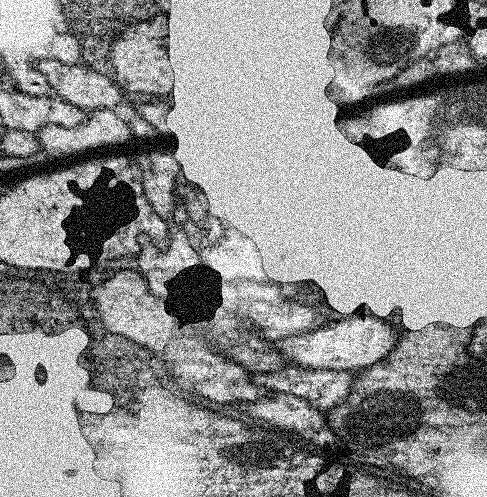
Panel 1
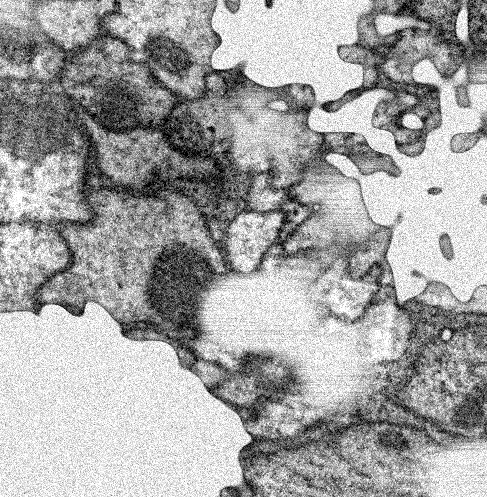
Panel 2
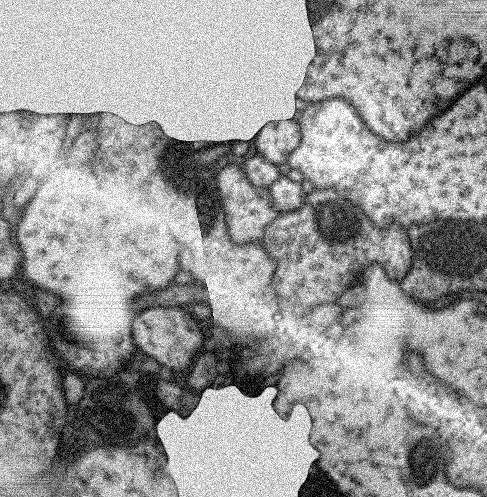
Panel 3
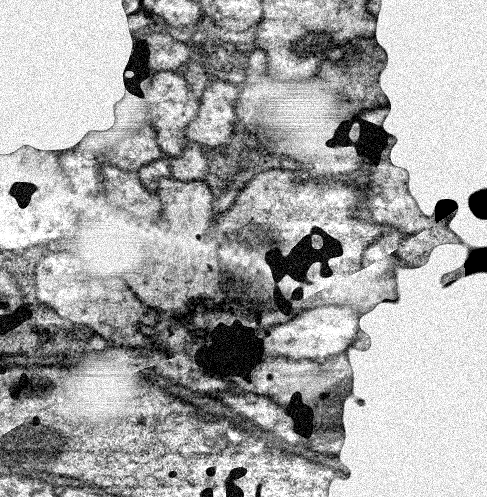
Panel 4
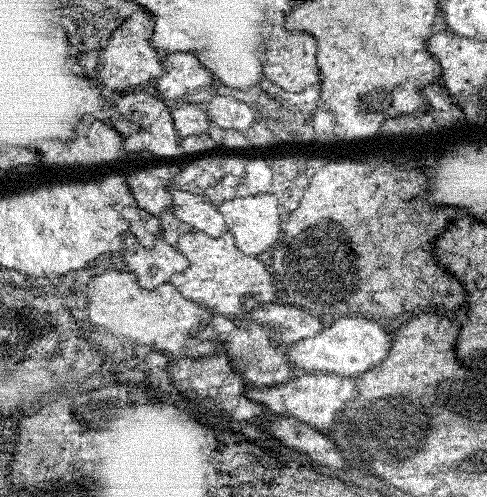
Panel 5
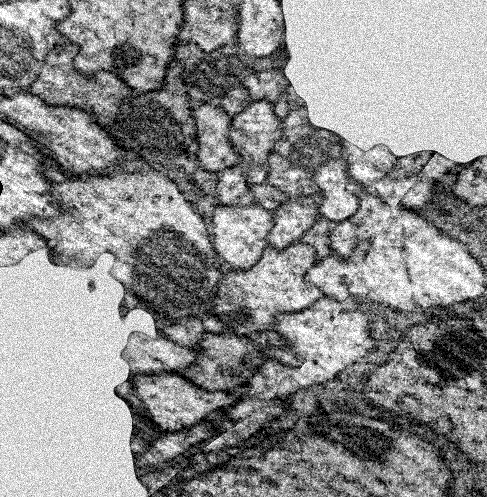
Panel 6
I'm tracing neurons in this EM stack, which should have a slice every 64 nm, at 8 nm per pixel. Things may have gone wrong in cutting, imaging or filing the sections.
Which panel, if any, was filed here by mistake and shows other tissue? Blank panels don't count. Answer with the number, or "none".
3

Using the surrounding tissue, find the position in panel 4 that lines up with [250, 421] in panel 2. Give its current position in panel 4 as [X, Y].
[200, 376]

